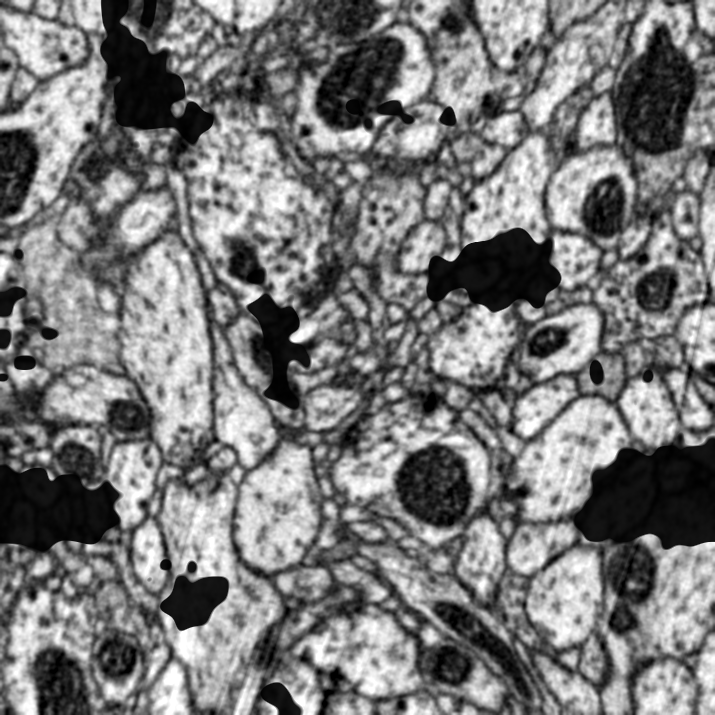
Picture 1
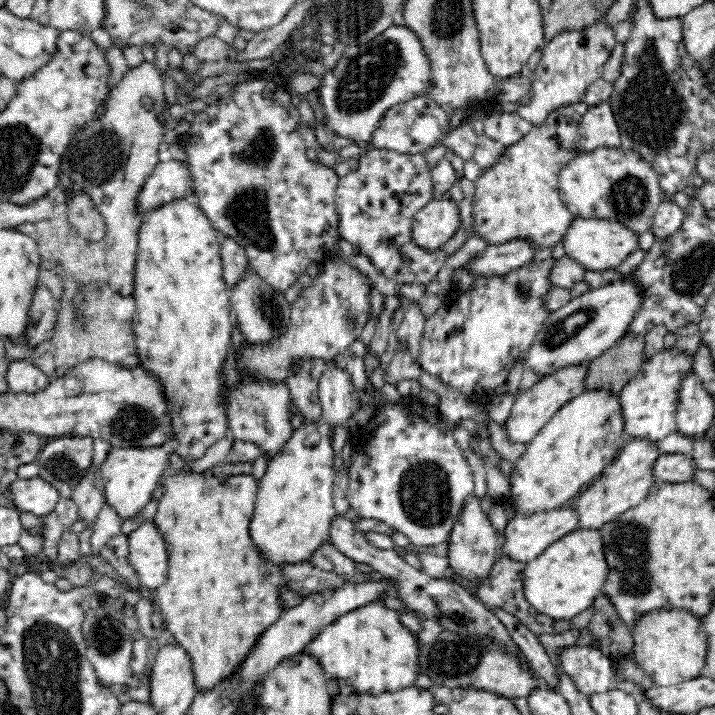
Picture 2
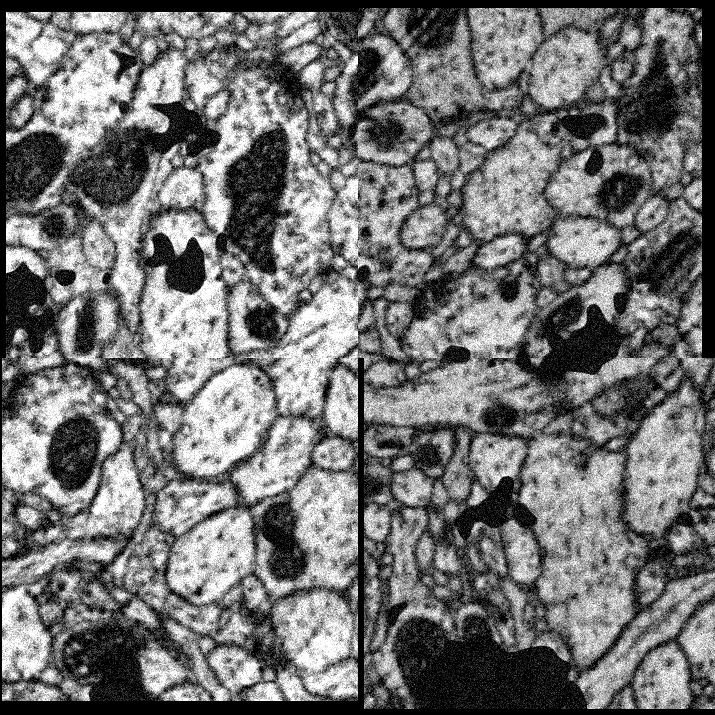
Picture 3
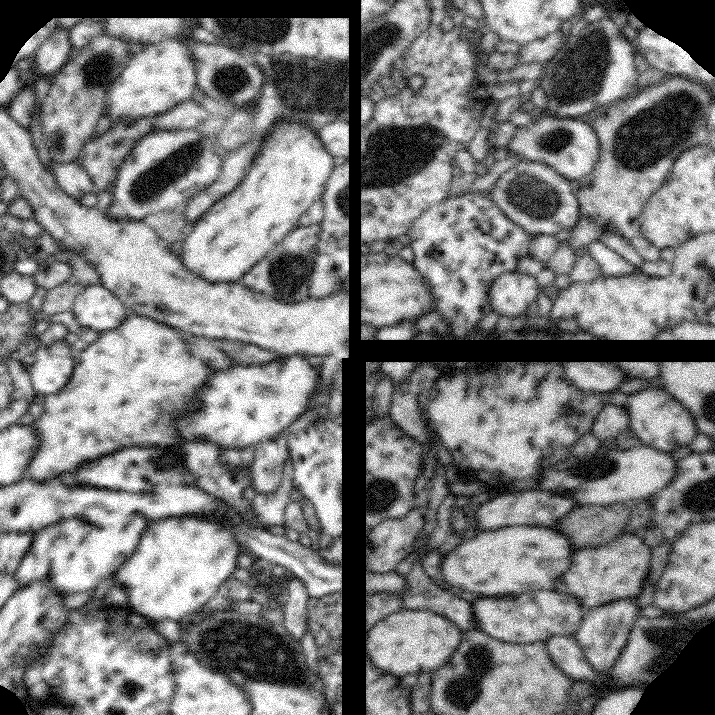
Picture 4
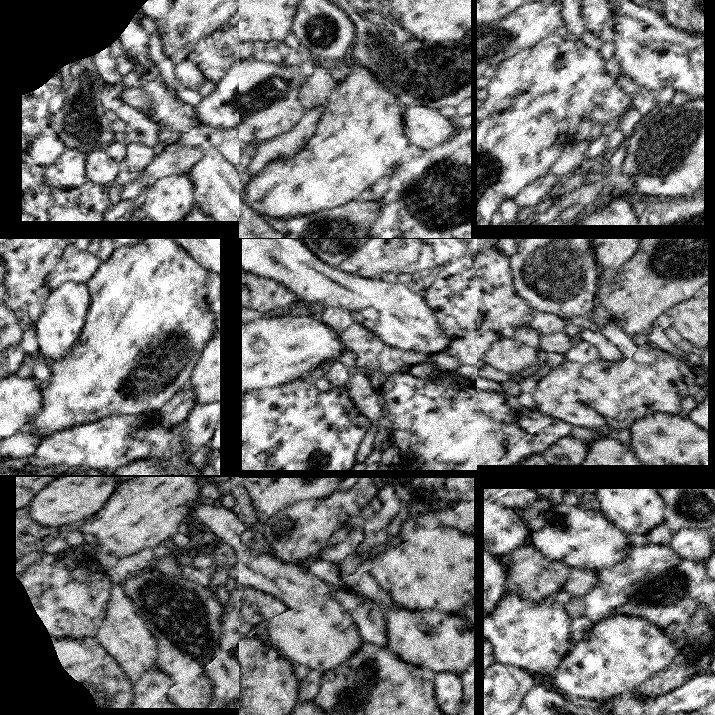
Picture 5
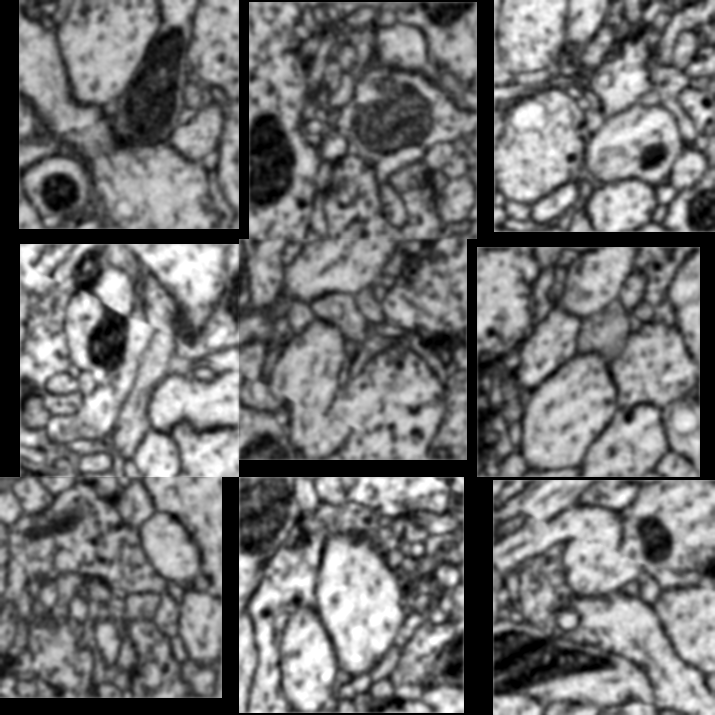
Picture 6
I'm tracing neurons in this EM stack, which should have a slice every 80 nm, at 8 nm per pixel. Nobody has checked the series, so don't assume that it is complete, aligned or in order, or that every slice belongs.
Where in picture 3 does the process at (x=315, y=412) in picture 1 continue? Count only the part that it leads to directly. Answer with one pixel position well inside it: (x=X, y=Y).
(x=697, y=363)

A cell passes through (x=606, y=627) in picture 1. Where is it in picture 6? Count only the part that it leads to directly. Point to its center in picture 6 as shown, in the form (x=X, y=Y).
(x=683, y=521)

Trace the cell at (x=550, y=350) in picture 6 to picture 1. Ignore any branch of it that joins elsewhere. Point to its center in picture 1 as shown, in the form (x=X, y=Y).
(x=532, y=411)

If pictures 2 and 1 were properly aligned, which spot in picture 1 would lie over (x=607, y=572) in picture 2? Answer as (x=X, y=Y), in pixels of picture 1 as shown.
(x=606, y=597)

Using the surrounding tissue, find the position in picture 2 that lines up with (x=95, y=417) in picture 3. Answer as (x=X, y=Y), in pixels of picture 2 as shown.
(x=442, y=458)

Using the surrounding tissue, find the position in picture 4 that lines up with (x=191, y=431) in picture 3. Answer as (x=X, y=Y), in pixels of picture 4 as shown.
(x=462, y=552)

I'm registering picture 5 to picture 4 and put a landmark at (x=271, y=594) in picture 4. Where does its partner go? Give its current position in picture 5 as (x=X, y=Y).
(x=198, y=560)

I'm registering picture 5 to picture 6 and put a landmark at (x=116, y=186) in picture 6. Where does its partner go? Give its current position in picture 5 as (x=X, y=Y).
(x=356, y=80)

